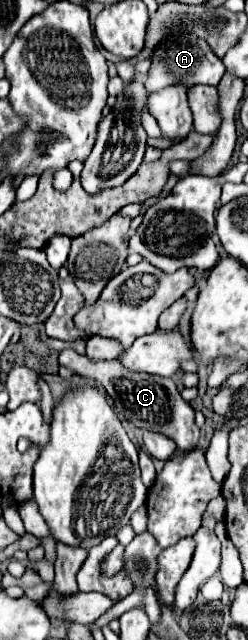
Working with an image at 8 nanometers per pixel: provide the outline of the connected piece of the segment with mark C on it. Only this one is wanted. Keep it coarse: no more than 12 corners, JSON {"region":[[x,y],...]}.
{"region":[[72,348],[58,364],[102,386],[124,418],[186,454],[200,430],[170,378],[92,362]]}

